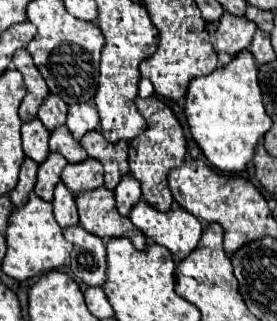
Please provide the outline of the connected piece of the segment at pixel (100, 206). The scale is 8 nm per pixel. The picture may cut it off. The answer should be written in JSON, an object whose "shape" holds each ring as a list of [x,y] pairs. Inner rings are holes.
{"shape":[[[96,188],[90,192],[80,192],[76,196],[80,224],[100,238],[126,236],[130,242],[142,250],[146,246],[146,236],[134,228],[130,218],[122,218],[114,204],[114,192],[108,188]]]}

